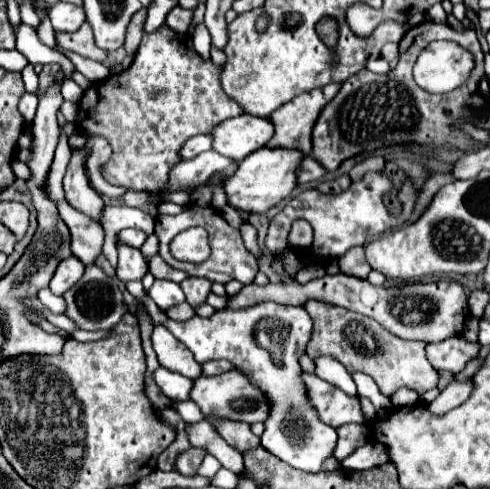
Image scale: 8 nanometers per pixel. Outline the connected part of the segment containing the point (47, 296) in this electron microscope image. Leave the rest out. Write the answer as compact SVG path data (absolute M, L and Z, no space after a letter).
M42 288L40 294L38 294L40 302L52 312L52 314L66 314L66 304L64 304L64 298L62 296L56 296L50 292L50 288Z

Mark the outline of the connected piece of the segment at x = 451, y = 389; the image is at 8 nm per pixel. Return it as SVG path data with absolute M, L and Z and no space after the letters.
M450 382L440 394L436 400L432 400L430 404L426 404L426 410L430 414L446 414L448 410L460 406L468 396L470 396L470 390L472 390L472 382Z

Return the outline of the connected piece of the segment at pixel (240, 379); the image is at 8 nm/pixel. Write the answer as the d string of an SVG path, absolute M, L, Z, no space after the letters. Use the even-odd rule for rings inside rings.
M236 370L218 374L218 376L198 376L192 380L192 396L190 400L200 406L204 412L204 418L218 418L218 420L238 420L238 422L264 422L268 414L268 402L262 396L262 392L248 382L246 376L242 376Z

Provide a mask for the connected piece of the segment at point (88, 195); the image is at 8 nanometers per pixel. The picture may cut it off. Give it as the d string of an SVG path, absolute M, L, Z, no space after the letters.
M76 149L72 156L64 176L64 194L72 208L92 216L92 220L100 222L100 214L104 210L102 196L88 184L88 178L84 174L84 163L87 157L87 150Z

